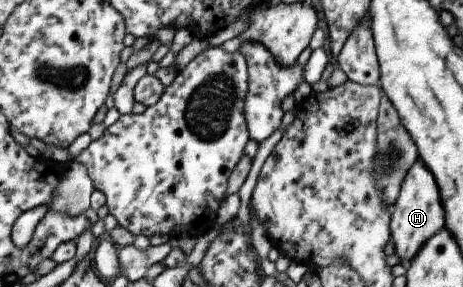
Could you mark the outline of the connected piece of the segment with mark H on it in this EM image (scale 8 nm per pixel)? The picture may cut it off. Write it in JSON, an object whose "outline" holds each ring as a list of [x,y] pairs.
{"outline":[[[415,161],[415,165],[409,169],[405,181],[401,183],[401,193],[390,207],[391,239],[394,241],[394,251],[401,264],[410,263],[415,259],[421,247],[425,245],[437,233],[445,227],[445,210],[441,205],[439,189],[435,183],[433,173],[425,167],[425,163]]]}

